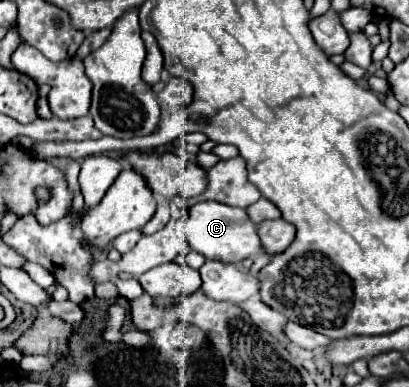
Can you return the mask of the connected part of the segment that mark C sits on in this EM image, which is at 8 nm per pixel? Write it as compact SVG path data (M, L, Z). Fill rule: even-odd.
M198 202L190 208L186 220L178 224L178 234L188 240L190 248L208 260L218 262L242 262L248 256L260 252L260 240L256 236L256 226L248 220L246 210L224 206L220 202Z

